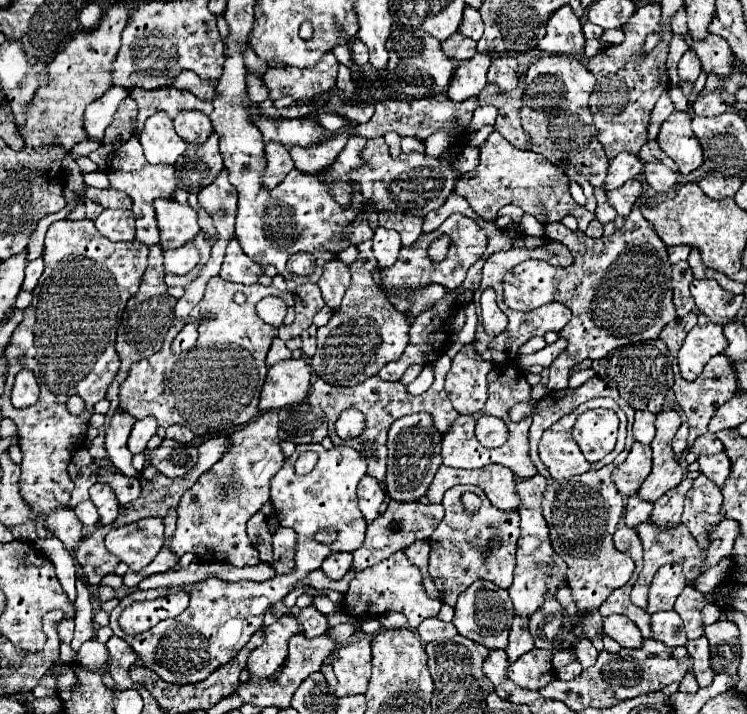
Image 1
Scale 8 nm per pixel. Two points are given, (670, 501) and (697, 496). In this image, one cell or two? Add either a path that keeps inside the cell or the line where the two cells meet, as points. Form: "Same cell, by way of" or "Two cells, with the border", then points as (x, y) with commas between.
Two cells, with the border (681, 524), (681, 516), (685, 507), (685, 502), (687, 500), (687, 494), (690, 490), (690, 487), (692, 487), (693, 485), (693, 480)

